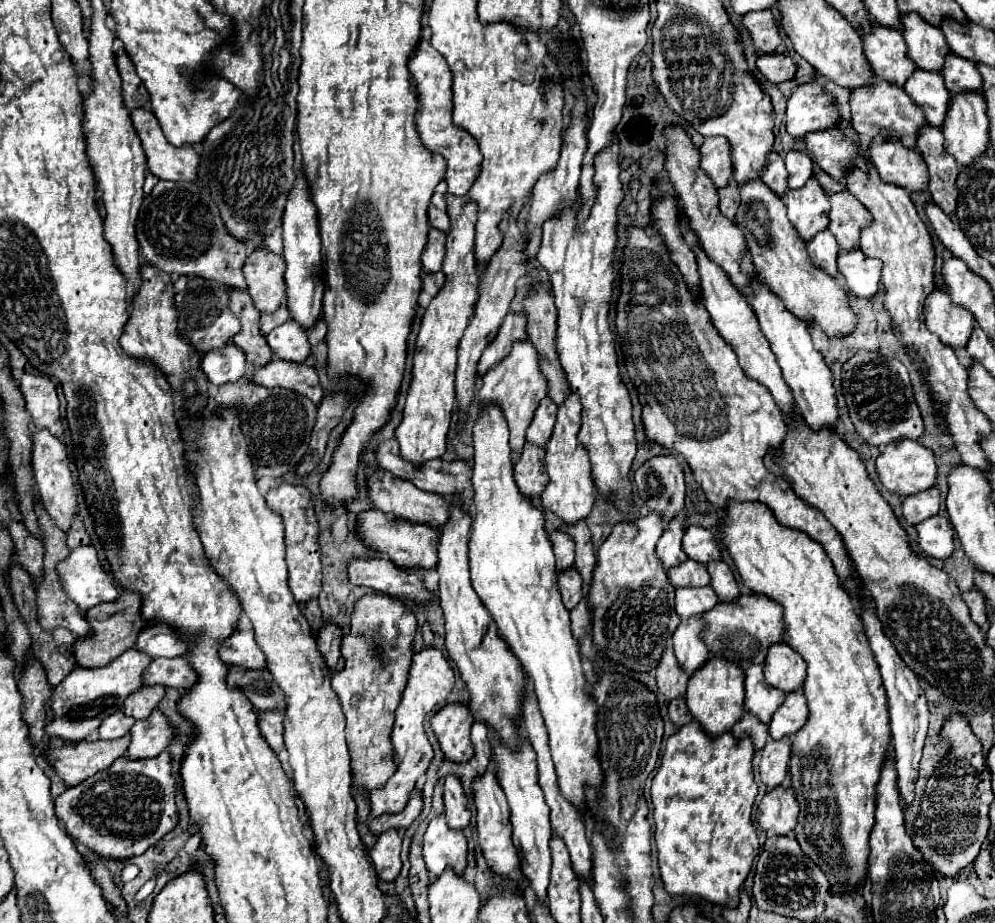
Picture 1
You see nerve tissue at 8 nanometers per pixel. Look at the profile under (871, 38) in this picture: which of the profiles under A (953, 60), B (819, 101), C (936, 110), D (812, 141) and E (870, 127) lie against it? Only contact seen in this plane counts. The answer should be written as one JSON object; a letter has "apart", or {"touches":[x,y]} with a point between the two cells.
{"A":"apart","B":"apart","C":{"touches":[908,77]},"D":"apart","E":{"touches":[888,81]}}

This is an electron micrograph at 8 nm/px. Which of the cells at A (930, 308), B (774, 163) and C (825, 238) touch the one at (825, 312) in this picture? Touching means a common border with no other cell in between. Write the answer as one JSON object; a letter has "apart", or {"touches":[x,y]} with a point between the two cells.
{"A":"apart","B":{"touches":[769,187]},"C":{"touches":[818,266]}}

